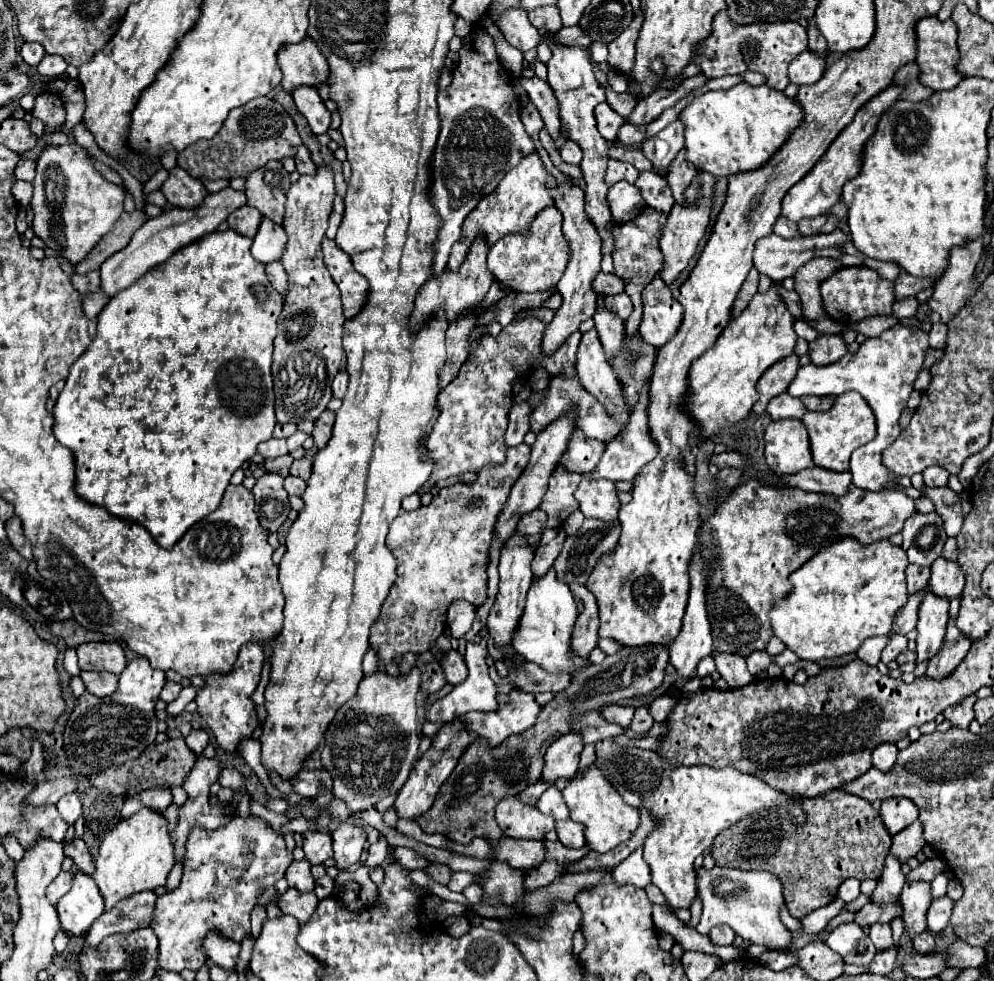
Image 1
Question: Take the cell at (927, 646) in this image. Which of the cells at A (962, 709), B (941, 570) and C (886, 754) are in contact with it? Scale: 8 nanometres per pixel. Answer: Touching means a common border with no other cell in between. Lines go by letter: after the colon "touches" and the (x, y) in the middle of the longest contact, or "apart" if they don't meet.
A: apart
B: touches (938, 594)
C: apart

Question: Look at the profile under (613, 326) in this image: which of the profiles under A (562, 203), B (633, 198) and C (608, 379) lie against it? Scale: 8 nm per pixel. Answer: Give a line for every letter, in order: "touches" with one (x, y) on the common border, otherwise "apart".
A: touches (595, 305)
B: apart
C: touches (601, 345)

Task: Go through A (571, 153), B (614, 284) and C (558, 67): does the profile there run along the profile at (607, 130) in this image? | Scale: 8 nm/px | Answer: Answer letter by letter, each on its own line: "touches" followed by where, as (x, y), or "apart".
A: apart
B: apart
C: touches (596, 123)

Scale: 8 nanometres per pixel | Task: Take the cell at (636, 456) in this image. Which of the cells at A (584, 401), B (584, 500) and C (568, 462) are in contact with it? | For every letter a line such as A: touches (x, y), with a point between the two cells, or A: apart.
A: touches (614, 437)
B: touches (600, 478)
C: touches (598, 459)

